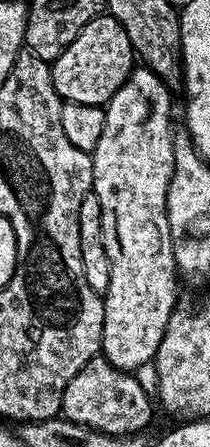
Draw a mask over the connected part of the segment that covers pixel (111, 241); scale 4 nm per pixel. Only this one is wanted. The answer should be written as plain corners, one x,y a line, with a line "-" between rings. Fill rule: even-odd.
140,64
128,75
128,79
114,92
114,96
104,106
106,112
106,128
102,128
102,137
98,139
98,148
92,151
92,188
91,193
98,196
98,204
102,204
102,236
106,244
106,256
110,256
110,284
108,293
103,295
104,299
104,331
102,332
103,357
107,358
110,364
114,364
120,370
135,372
139,366
149,365
155,359
158,352
158,344
162,344
162,336
166,332
166,324
170,320
173,310
177,309
176,302
176,278
178,271
174,252
172,251
172,241
170,240
170,228
168,227
168,217
166,216
166,192
172,179
174,168
174,129
172,130
172,98
173,91
168,89
168,85
160,79
154,71
147,66

